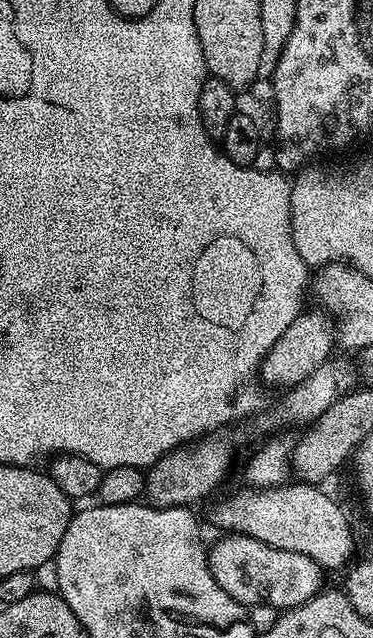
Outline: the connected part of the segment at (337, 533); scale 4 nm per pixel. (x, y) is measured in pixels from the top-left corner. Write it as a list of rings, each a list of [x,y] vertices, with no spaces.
[[[293,482],[238,491],[220,500],[211,509],[210,519],[216,526],[223,527],[223,532],[251,535],[256,541],[264,541],[276,549],[304,553],[327,572],[338,571],[343,566],[342,571],[355,556],[354,535],[350,532],[350,523],[341,505],[332,496],[325,495],[321,486]]]

